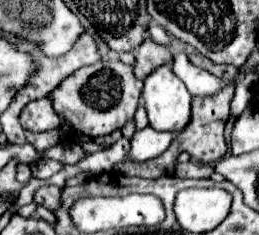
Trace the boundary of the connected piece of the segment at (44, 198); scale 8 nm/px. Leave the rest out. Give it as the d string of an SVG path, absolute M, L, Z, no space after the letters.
M40 186L40 190L34 192L34 202L46 206L48 210L58 208L58 200L60 200L60 188L58 186Z

